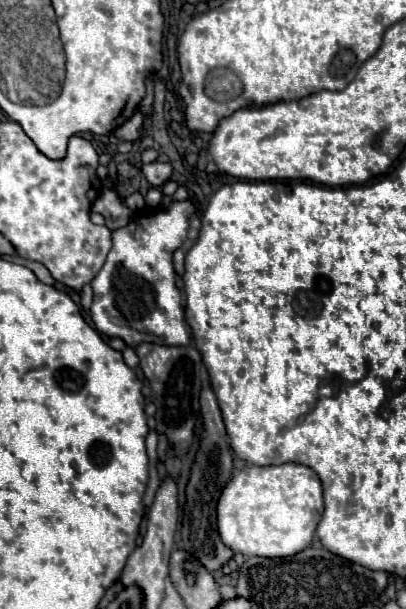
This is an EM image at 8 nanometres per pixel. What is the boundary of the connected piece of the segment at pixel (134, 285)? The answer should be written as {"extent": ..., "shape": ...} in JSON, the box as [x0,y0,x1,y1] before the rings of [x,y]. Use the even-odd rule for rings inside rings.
{"extent":[91,202,195,346],"shape":[[[173,202],[169,208],[155,210],[151,216],[137,214],[125,228],[113,232],[113,246],[107,260],[91,280],[91,320],[101,334],[123,338],[129,346],[145,340],[165,344],[191,342],[173,270],[173,252],[187,240],[187,214],[191,212],[195,212],[191,202]]]}

